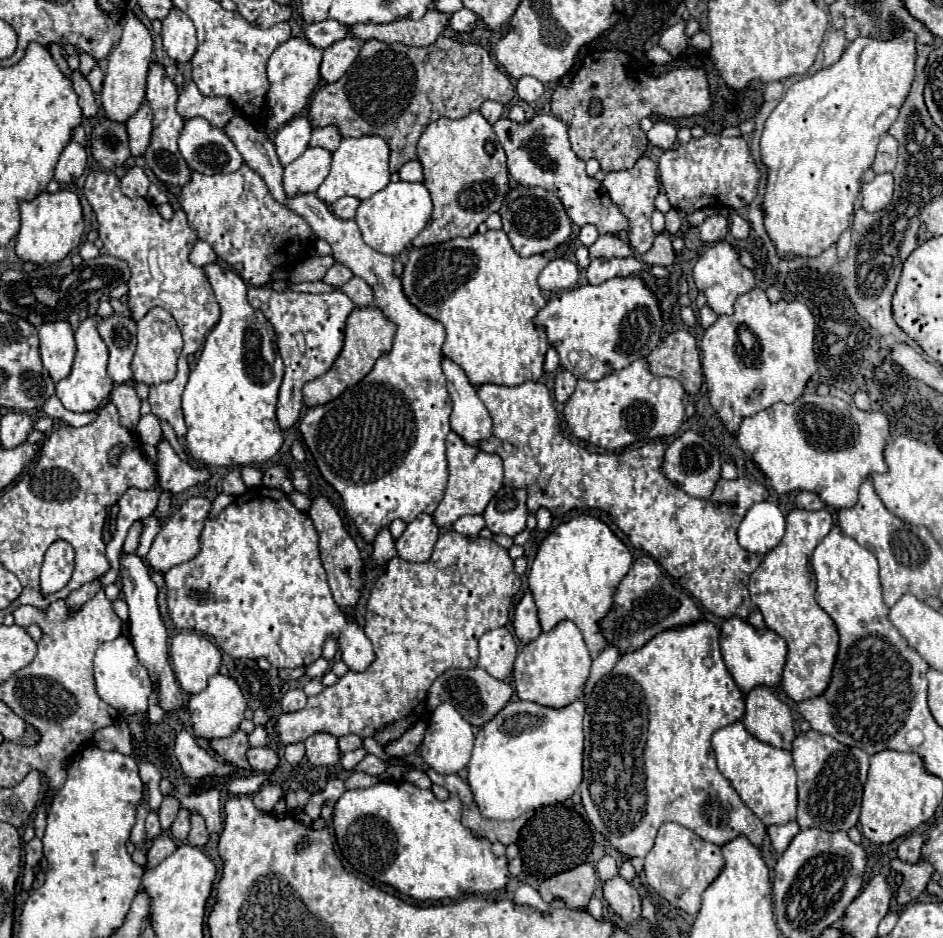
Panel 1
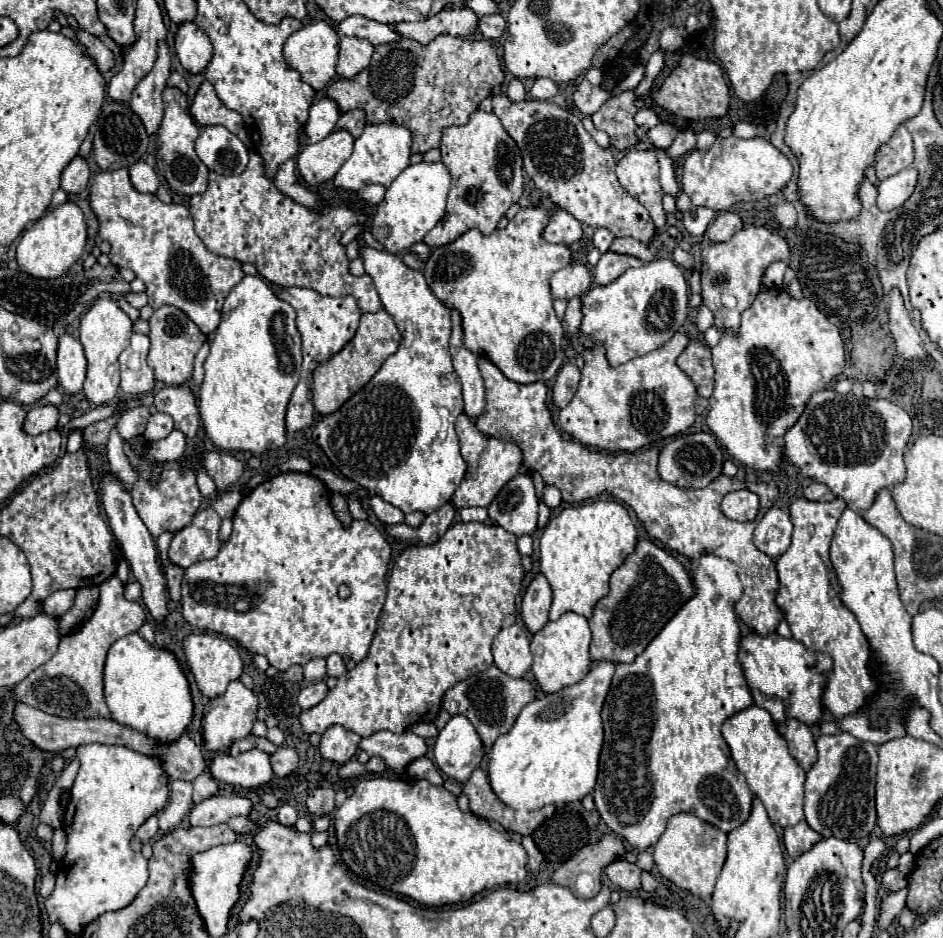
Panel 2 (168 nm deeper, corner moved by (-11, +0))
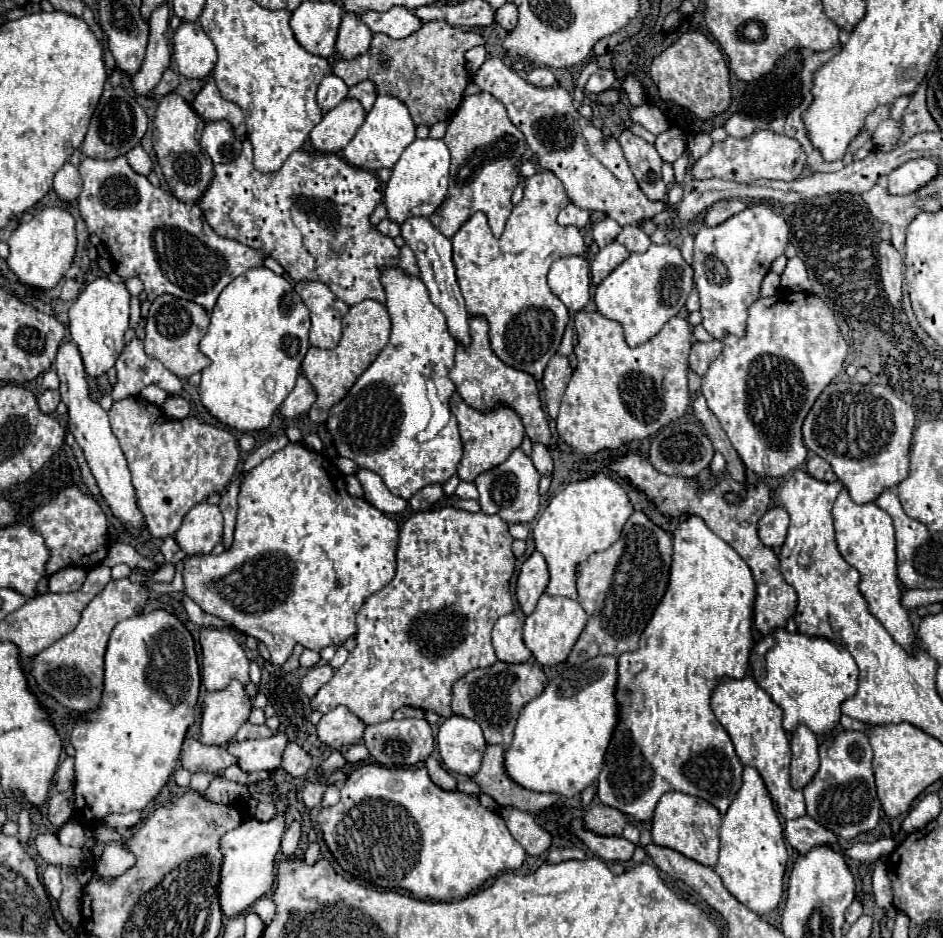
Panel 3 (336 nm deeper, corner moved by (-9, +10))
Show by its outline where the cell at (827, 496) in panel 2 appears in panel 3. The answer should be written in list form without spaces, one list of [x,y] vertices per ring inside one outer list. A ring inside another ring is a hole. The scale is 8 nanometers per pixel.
[[[819,456],[809,458],[809,462],[807,462],[807,472],[809,472],[811,476],[819,478],[819,480],[825,480],[825,482],[835,482],[835,480],[837,480],[831,464],[825,462],[825,460],[819,458]]]

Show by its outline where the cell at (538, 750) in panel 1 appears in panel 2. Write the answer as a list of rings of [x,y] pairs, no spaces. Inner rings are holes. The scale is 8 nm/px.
[[[601,660],[601,662],[595,662],[591,672],[579,682],[579,684],[573,684],[571,688],[563,688],[559,692],[555,692],[555,696],[551,694],[543,694],[543,696],[537,696],[535,702],[527,704],[521,714],[517,716],[513,728],[499,736],[495,740],[495,744],[491,746],[491,750],[487,752],[487,774],[489,774],[489,784],[493,788],[493,792],[497,794],[497,798],[509,806],[511,810],[537,810],[537,808],[543,808],[543,806],[549,806],[549,804],[569,804],[569,802],[575,802],[575,800],[581,800],[585,798],[587,794],[593,792],[595,788],[595,780],[597,780],[597,768],[599,768],[599,752],[601,752],[601,746],[603,746],[603,724],[601,724],[601,706],[603,706],[603,700],[609,692],[609,686],[611,686],[611,678],[615,674],[615,664],[613,662],[607,662],[607,660]]]

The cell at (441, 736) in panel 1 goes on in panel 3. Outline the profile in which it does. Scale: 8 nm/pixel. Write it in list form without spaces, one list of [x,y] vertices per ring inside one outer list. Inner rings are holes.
[[[453,714],[439,726],[437,746],[447,770],[473,778],[487,744],[477,722]]]

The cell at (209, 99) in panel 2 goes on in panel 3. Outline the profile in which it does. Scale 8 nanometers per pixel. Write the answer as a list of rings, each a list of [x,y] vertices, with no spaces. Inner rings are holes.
[[[207,80],[203,90],[197,94],[197,98],[193,100],[193,108],[207,122],[211,122],[211,120],[227,120],[233,126],[237,138],[245,140],[245,116],[243,116],[241,108],[235,102],[225,100],[219,94],[213,80]]]

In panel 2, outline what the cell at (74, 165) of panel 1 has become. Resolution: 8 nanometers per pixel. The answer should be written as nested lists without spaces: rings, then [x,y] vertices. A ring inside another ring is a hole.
[[[77,154],[61,174],[61,188],[67,194],[77,194],[89,184],[89,176],[91,176],[89,162]]]

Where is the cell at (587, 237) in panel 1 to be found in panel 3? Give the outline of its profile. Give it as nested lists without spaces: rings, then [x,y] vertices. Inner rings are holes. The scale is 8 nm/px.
[[[605,218],[603,222],[595,224],[595,228],[593,228],[593,238],[595,238],[595,242],[599,244],[599,248],[605,248],[607,244],[611,244],[611,242],[619,236],[621,230],[623,230],[623,228],[621,228],[615,220]]]

